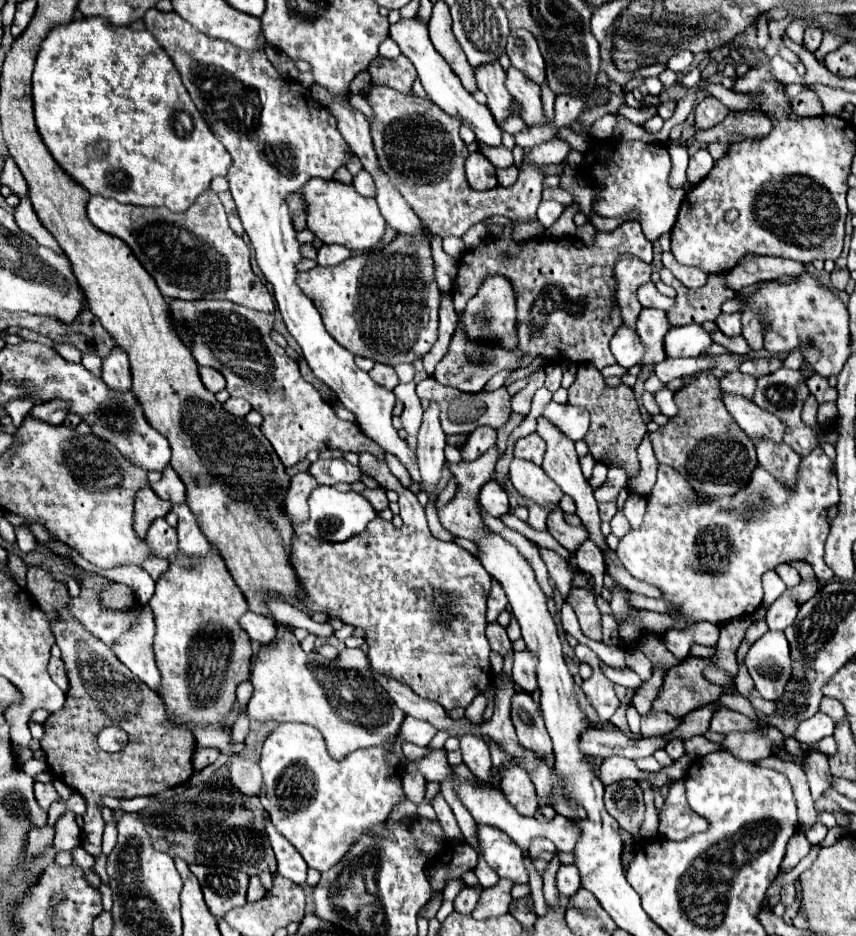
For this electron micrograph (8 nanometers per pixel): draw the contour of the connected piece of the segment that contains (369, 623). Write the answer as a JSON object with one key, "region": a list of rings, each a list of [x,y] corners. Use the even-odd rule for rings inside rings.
{"region":[[[398,486],[394,492],[400,496],[400,516],[404,522],[400,530],[378,516],[368,522],[368,528],[360,532],[360,536],[352,536],[352,540],[344,544],[316,540],[304,534],[292,536],[290,564],[296,570],[298,584],[302,584],[300,600],[310,612],[324,612],[330,618],[340,618],[344,624],[362,628],[366,634],[368,658],[376,672],[396,678],[410,686],[420,698],[434,700],[446,710],[456,706],[466,708],[474,694],[482,694],[490,688],[492,680],[488,662],[490,646],[484,636],[492,578],[468,550],[454,542],[436,540],[430,534],[426,512],[410,490]]]}

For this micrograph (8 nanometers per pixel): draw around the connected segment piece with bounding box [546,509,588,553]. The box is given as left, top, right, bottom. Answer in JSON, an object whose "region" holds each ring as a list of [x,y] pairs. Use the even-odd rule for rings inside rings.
{"region":[[[556,509],[547,518],[547,529],[551,535],[568,551],[576,551],[588,538],[584,526],[571,526],[564,520],[564,512]]]}

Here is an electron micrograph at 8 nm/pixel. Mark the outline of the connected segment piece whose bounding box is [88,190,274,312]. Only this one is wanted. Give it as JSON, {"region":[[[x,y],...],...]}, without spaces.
{"region":[[[204,192],[180,214],[168,208],[128,206],[112,198],[92,196],[88,202],[88,218],[96,228],[118,236],[132,248],[134,256],[156,280],[164,298],[220,298],[260,312],[274,312],[274,300],[268,288],[250,268],[250,248],[230,230],[216,192]]]}

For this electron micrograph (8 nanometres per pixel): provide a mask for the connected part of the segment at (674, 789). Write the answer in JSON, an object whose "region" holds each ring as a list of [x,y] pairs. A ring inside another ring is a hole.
{"region":[[[676,782],[670,786],[670,794],[664,802],[664,808],[660,812],[660,836],[668,840],[684,840],[688,834],[704,832],[708,822],[694,814],[692,810],[686,810],[688,802],[684,796],[684,782]]]}

